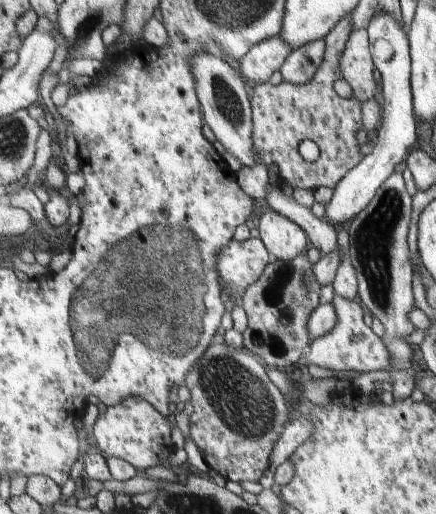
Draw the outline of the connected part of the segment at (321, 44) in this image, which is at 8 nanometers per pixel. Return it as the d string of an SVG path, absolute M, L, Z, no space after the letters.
M327 38L295 50L281 69L284 81L296 85L311 82L327 57Z

